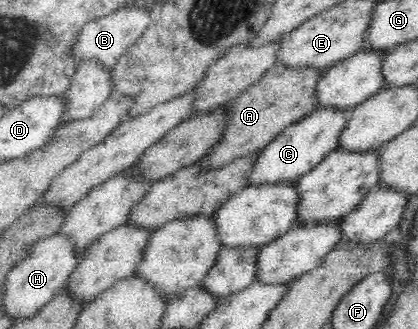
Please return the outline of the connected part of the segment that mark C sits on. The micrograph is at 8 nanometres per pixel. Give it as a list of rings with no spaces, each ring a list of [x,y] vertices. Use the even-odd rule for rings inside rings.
[[[333,108],[315,109],[294,124],[287,126],[266,146],[263,146],[251,162],[251,169],[245,176],[245,186],[262,184],[283,184],[296,182],[298,177],[314,168],[328,153],[337,147],[338,133],[343,129],[348,112]]]

